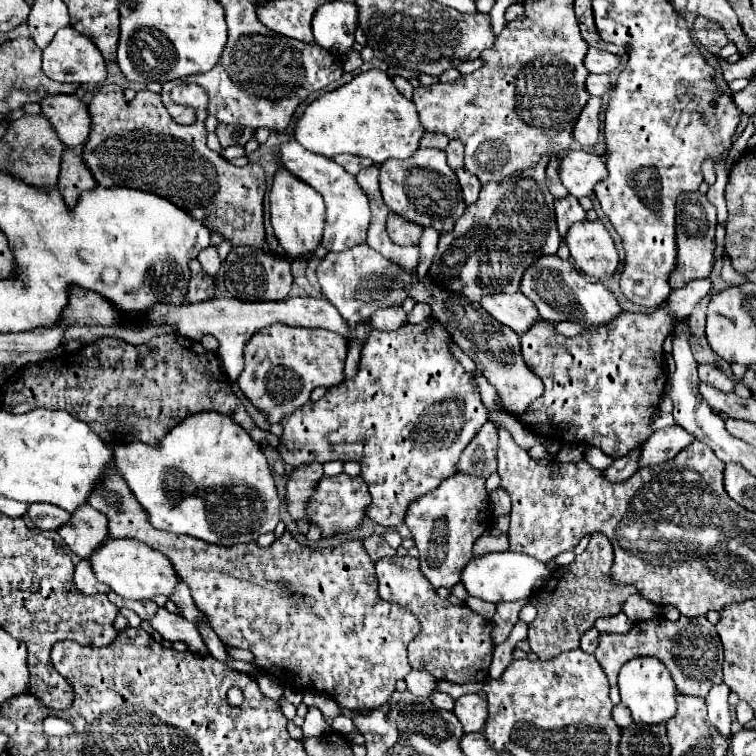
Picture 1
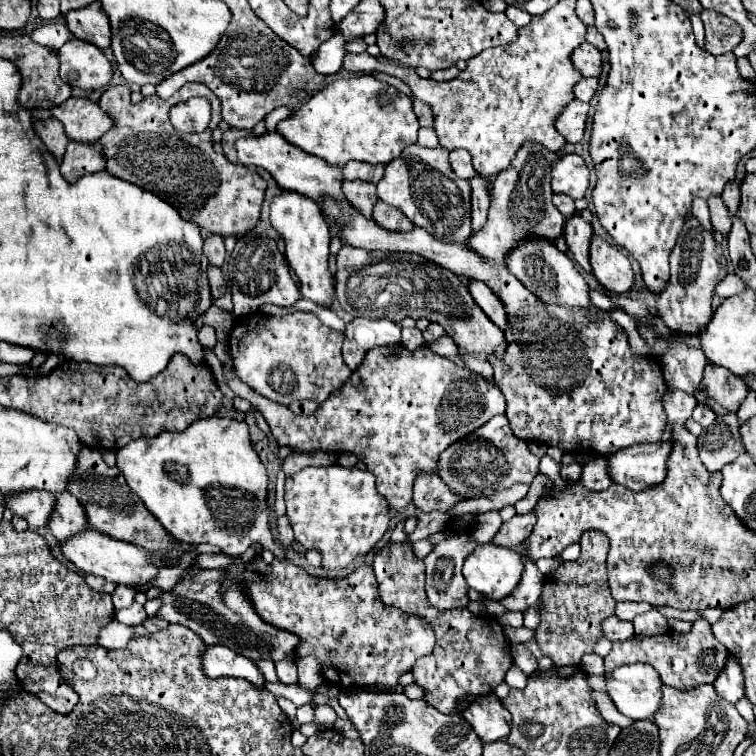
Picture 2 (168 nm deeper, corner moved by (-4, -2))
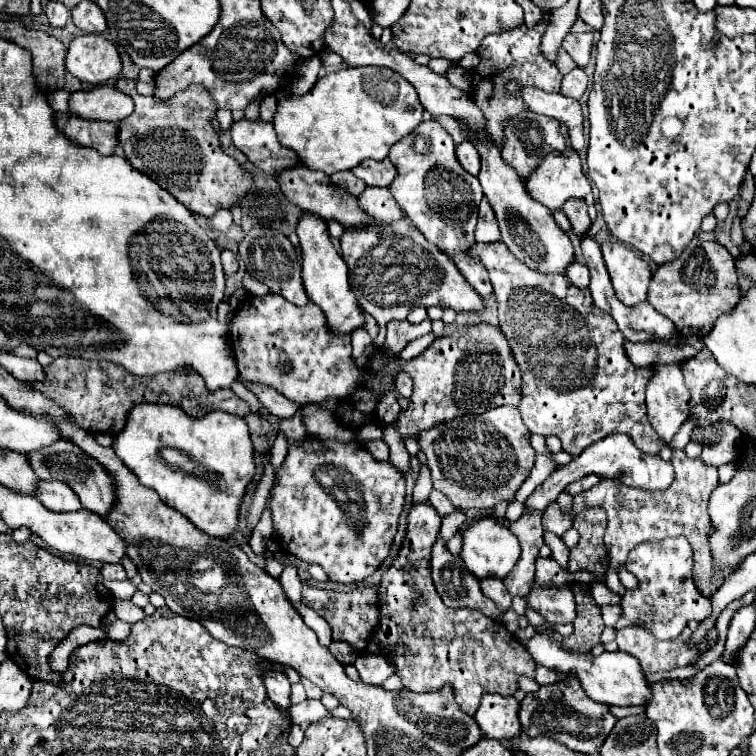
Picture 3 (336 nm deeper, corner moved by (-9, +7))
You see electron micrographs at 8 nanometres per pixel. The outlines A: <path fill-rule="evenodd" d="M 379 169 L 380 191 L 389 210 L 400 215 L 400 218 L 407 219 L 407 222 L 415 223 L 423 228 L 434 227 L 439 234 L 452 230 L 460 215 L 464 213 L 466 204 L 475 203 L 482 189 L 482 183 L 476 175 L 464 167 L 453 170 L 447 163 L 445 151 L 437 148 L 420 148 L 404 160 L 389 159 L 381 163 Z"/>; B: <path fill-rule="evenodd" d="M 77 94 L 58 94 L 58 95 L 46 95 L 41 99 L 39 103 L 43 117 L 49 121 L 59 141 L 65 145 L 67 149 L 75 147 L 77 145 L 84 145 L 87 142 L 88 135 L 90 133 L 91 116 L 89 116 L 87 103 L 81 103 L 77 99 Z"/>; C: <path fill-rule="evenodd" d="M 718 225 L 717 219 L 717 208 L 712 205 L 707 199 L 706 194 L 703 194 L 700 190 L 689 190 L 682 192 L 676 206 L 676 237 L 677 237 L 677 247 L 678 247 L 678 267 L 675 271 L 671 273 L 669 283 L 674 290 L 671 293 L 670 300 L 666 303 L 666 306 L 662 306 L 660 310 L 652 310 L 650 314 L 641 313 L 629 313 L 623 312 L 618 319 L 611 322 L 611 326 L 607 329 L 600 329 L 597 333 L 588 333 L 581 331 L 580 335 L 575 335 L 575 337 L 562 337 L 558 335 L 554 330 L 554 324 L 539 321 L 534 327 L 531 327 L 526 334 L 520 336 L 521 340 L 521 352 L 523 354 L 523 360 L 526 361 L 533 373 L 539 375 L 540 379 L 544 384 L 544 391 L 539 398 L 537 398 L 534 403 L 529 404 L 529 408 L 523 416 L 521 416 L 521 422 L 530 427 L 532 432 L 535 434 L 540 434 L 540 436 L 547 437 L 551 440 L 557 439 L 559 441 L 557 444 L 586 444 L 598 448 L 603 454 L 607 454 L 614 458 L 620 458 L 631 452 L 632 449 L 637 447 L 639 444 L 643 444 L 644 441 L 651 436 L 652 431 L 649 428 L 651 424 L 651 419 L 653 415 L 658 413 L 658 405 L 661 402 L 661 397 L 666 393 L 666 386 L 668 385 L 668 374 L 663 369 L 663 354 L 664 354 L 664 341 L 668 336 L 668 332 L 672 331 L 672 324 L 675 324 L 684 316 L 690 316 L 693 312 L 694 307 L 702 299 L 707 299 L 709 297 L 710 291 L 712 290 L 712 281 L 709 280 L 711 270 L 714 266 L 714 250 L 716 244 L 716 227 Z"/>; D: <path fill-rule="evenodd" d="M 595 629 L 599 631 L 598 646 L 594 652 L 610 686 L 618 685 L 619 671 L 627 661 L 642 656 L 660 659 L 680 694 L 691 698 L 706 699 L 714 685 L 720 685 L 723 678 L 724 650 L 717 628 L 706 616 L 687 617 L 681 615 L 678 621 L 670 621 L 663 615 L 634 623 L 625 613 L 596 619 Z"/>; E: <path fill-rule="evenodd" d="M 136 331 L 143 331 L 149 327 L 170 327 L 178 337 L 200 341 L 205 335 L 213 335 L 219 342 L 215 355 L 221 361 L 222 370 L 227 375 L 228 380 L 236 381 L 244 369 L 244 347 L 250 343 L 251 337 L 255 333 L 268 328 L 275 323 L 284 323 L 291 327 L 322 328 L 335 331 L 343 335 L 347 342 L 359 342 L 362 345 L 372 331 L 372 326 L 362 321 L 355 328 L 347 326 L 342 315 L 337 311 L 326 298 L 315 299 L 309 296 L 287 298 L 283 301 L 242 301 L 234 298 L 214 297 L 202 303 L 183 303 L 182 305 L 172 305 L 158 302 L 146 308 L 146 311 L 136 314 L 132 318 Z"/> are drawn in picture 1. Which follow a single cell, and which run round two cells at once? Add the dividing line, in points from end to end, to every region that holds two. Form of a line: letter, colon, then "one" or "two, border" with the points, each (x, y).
A: two, border (456, 170), (455, 178), (461, 189), (461, 196), (465, 204)
B: one
C: two, border (707, 278), (695, 278), (674, 290)
D: two, border (634, 623), (627, 632), (602, 632), (600, 634)
E: one

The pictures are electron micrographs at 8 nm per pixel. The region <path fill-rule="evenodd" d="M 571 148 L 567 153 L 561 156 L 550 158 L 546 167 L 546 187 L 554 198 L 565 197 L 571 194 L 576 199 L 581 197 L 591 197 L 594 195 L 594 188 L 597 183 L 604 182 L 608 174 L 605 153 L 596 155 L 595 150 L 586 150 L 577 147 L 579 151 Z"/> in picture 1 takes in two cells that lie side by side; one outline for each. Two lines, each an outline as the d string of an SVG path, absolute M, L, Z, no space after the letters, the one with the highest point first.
M577 147L561 155L559 176L568 194L576 199L591 197L597 183L604 182L608 174L605 153L596 155L595 150Z
M561 156L550 158L546 167L546 187L554 198L561 198L568 195L567 188L559 176L559 167L561 166Z

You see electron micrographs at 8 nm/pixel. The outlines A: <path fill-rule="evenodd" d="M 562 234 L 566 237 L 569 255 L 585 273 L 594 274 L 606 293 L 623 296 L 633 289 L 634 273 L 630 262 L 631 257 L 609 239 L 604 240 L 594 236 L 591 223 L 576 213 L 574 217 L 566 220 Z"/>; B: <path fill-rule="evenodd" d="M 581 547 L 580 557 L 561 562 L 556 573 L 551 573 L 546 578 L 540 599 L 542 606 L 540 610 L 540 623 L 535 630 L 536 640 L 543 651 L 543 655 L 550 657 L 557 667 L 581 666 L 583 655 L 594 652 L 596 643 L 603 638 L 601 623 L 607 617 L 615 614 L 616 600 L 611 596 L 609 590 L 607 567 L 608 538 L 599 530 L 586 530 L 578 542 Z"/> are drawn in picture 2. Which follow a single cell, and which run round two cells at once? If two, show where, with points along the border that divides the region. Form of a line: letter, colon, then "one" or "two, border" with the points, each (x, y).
A: two, border (593, 235), (589, 246), (589, 263), (592, 272)
B: one

